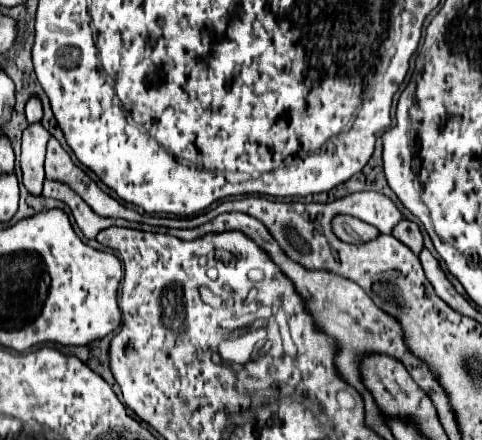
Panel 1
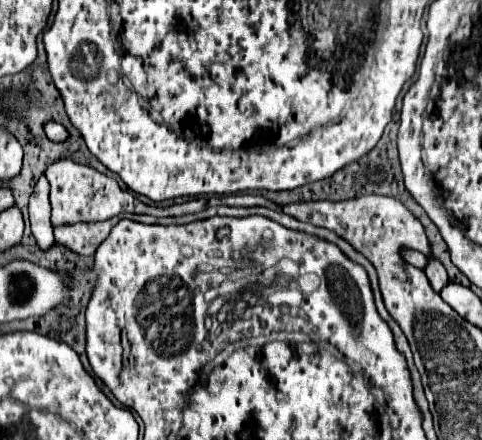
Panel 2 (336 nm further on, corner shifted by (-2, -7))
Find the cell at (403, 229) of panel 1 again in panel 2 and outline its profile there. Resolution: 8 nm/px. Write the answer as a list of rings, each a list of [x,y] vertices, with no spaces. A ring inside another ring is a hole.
[[[429,257],[423,271],[425,271],[431,287],[439,293],[445,287],[445,283],[447,283],[447,271],[445,271],[445,267],[435,257]]]

